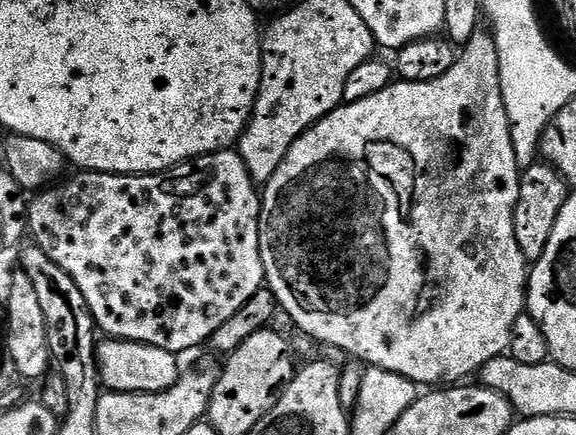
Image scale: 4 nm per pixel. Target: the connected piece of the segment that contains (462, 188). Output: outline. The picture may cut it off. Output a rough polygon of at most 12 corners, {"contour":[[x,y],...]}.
{"contour":[[494,33],[298,138],[278,309],[423,388],[510,351],[529,264]]}

